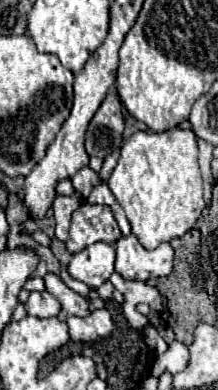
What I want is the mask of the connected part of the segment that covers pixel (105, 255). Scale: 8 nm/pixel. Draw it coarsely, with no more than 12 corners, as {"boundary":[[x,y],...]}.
{"boundary":[[98,242],[72,256],[72,278],[98,288],[114,272],[114,246]]}

